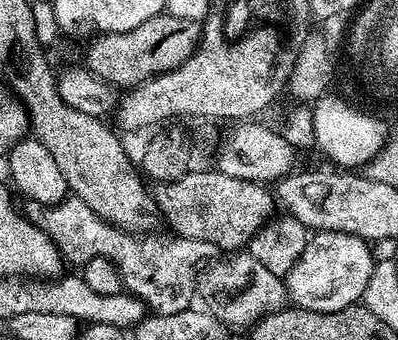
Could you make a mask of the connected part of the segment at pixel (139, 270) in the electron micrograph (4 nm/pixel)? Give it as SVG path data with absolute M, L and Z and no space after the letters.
M67 197L54 205L29 200L24 205L22 211L28 221L34 223L55 242L67 262L69 260L76 264L76 267L82 267L96 257L104 257L114 262L124 280L125 288L141 298L147 308L156 313L176 314L186 308L180 302L178 293L174 291L174 285L164 283L164 276L172 277L179 271L191 268L191 263L196 258L215 260L220 253L216 244L206 243L205 240L194 240L179 235L170 237L160 235L158 231L135 233L113 225L98 216L84 201L75 197Z

